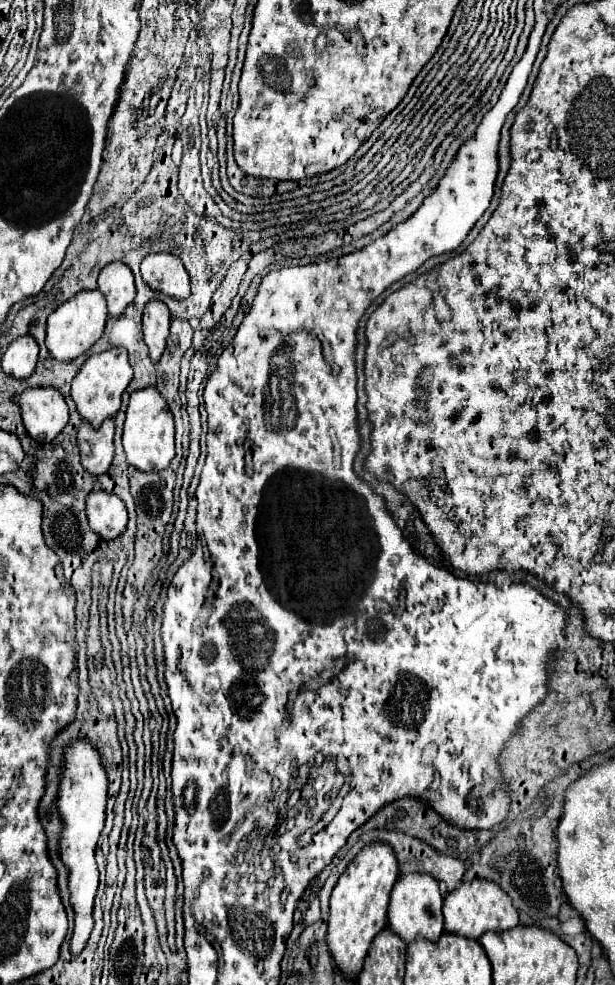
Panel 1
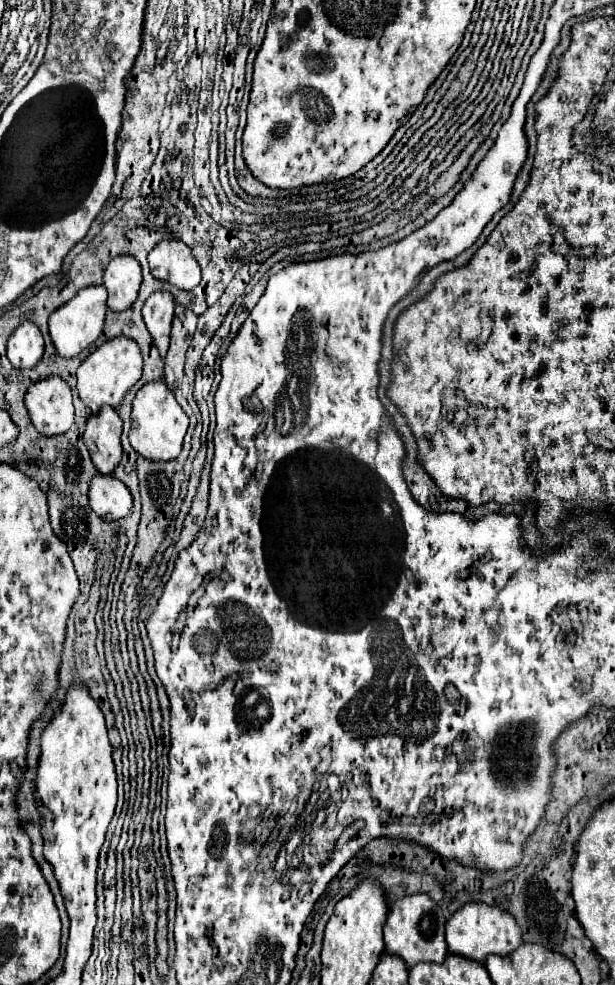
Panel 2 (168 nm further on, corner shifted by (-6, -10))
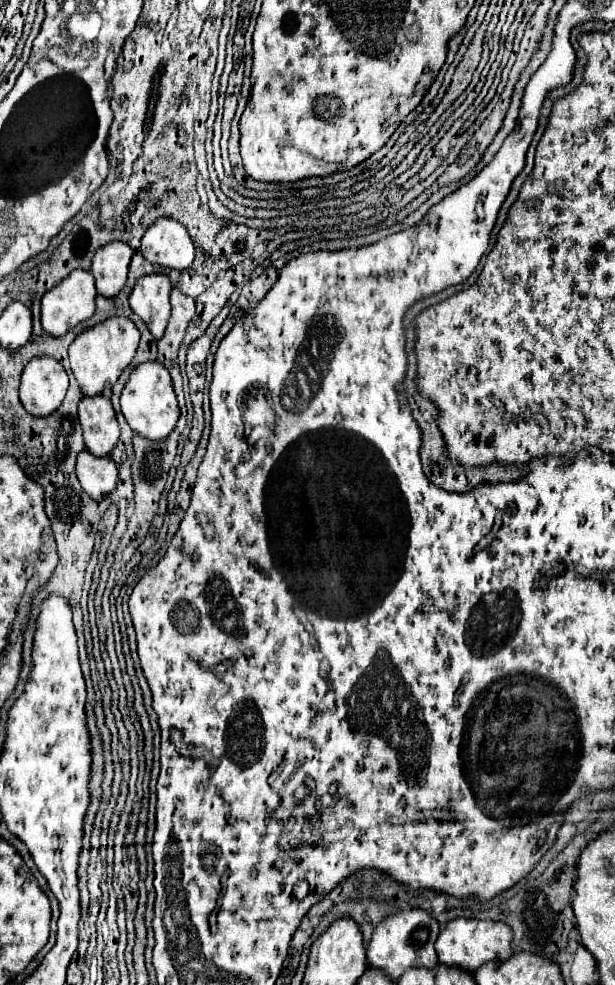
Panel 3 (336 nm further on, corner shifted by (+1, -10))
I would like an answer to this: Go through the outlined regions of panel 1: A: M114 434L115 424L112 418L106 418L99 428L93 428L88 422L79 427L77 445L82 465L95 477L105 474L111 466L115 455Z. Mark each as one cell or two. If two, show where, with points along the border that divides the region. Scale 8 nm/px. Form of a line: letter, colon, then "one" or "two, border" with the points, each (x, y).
A: one

